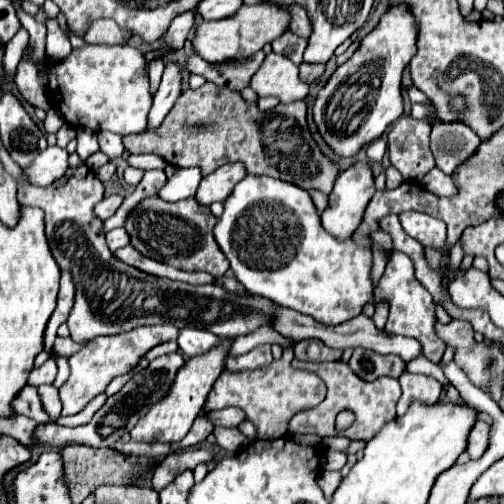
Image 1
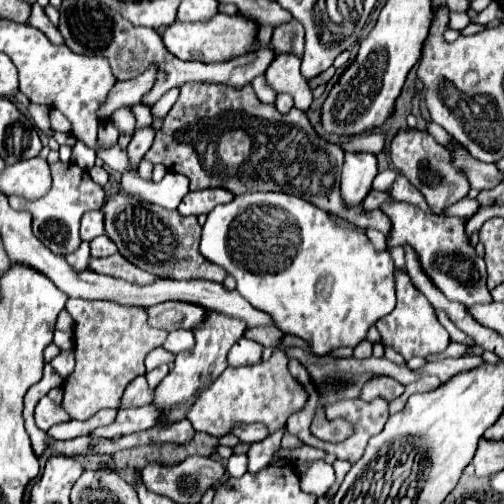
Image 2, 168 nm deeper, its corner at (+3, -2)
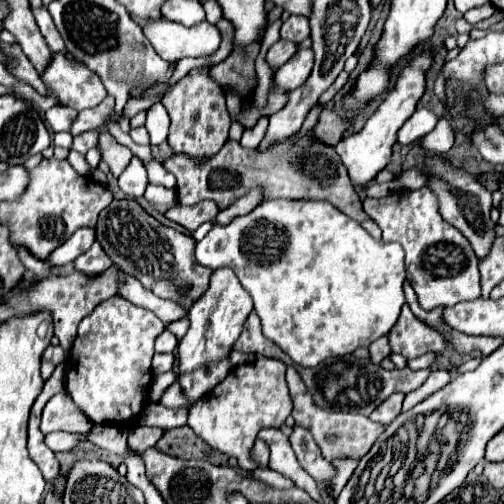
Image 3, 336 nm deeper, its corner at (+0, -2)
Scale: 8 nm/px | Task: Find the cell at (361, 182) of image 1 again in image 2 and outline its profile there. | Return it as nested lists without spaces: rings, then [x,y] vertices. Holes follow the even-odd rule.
[[[346,152],[342,168],[342,198],[348,206],[362,204],[362,200],[372,188],[376,172],[378,172],[376,154]]]

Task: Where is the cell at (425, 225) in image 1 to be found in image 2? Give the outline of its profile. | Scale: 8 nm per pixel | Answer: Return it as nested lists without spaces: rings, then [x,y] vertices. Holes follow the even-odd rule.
[[[388,202],[382,204],[380,210],[390,218],[392,228],[386,238],[388,248],[394,246],[410,246],[424,268],[424,274],[436,284],[436,288],[450,300],[462,302],[464,306],[472,304],[488,304],[492,296],[486,288],[486,266],[484,260],[476,254],[470,238],[466,236],[466,220],[452,218],[452,216],[436,216],[412,206],[408,202]]]

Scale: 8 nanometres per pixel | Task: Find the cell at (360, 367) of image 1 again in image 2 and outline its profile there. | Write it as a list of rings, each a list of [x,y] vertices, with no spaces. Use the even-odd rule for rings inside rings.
[[[378,376],[378,378],[372,378],[364,390],[362,390],[362,400],[364,402],[372,402],[376,398],[384,398],[386,402],[398,398],[400,394],[404,392],[404,386],[398,384],[394,378],[388,378],[388,376]]]

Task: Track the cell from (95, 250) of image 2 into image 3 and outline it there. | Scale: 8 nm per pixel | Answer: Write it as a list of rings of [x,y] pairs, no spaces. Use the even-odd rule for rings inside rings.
[[[95,242],[85,254],[81,254],[77,260],[75,260],[75,268],[79,268],[81,272],[85,272],[87,276],[93,276],[97,272],[103,272],[111,266],[111,258],[105,254],[105,250],[101,248],[99,242]]]

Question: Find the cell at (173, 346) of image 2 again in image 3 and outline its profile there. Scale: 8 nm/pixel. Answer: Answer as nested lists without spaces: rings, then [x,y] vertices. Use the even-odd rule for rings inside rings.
[[[167,330],[155,342],[155,352],[173,352],[175,348],[177,348],[177,338]]]

